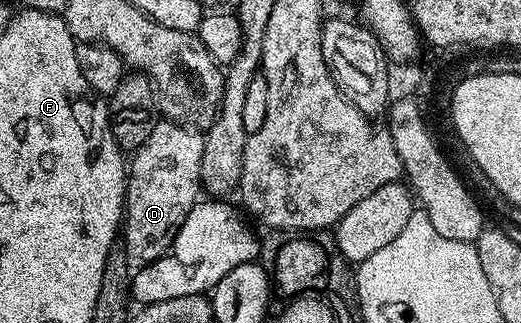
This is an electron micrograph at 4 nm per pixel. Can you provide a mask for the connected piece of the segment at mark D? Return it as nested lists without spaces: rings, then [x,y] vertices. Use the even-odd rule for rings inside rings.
[[[159,121],[152,133],[148,133],[148,141],[144,141],[144,145],[140,145],[138,150],[133,152],[128,163],[124,208],[124,250],[127,259],[138,265],[149,265],[170,250],[176,233],[182,228],[184,221],[190,218],[194,204],[199,202],[203,153],[204,135],[201,130],[169,121]]]

